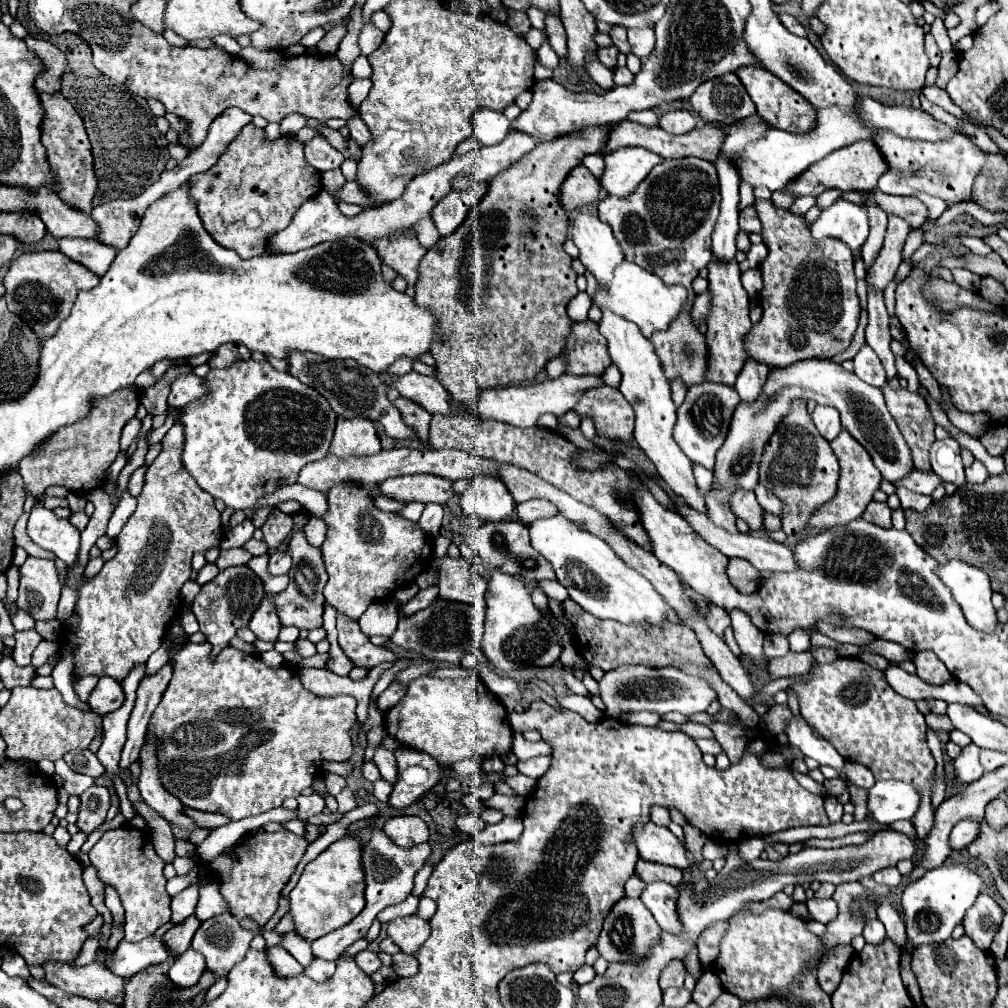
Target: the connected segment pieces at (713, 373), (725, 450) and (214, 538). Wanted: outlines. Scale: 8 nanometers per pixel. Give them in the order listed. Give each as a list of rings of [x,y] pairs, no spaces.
[[[713,258],[707,264],[709,270],[709,292],[711,292],[711,312],[709,312],[709,328],[707,328],[707,340],[709,340],[709,352],[713,352],[713,360],[709,360],[709,382],[719,382],[733,386],[737,374],[741,372],[747,356],[743,350],[743,336],[753,326],[749,320],[749,298],[741,284],[741,270],[737,266],[737,260],[717,260]]]
[[[815,360],[815,362],[799,362],[791,364],[789,368],[775,368],[769,372],[769,380],[765,382],[765,388],[761,392],[761,400],[757,404],[739,404],[733,414],[733,422],[729,428],[729,434],[723,442],[723,446],[717,452],[715,462],[715,480],[713,480],[713,492],[721,506],[731,510],[731,496],[737,488],[755,490],[759,476],[759,458],[763,452],[765,440],[773,434],[773,428],[777,426],[777,420],[789,412],[789,404],[795,398],[815,400],[823,406],[833,406],[841,412],[841,422],[847,432],[853,434],[853,438],[859,440],[859,444],[871,454],[875,466],[883,474],[887,482],[899,482],[905,476],[913,472],[913,458],[911,450],[895,422],[895,418],[889,414],[883,392],[879,388],[873,388],[865,384],[863,380],[857,380],[853,372],[847,372],[841,368],[841,364],[833,364],[829,360]]]
[[[173,424],[169,432],[163,438],[163,450],[147,468],[143,492],[137,498],[137,508],[129,516],[127,524],[123,526],[121,534],[117,536],[119,552],[115,558],[103,564],[101,572],[93,580],[85,580],[77,598],[75,612],[81,618],[81,624],[77,630],[63,634],[59,654],[75,654],[75,672],[77,676],[111,676],[117,682],[121,682],[129,670],[139,664],[147,662],[147,658],[161,646],[161,640],[167,634],[167,628],[175,622],[177,612],[181,610],[181,598],[179,590],[181,586],[191,578],[191,558],[195,552],[205,554],[211,548],[221,546],[223,538],[223,524],[221,524],[221,512],[213,504],[213,496],[205,492],[197,482],[193,482],[193,476],[185,470],[181,462],[183,454],[183,442],[185,432],[181,424]]]

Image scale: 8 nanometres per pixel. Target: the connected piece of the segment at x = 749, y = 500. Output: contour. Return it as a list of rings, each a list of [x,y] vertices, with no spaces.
[[[737,492],[737,496],[733,496],[733,512],[743,518],[751,530],[763,530],[763,508],[753,492]]]

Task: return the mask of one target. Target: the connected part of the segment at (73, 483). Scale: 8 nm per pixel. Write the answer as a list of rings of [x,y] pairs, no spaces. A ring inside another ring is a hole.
[[[133,385],[113,392],[113,396],[105,396],[93,406],[93,412],[77,424],[69,428],[61,428],[57,436],[49,438],[49,444],[33,456],[33,460],[21,460],[19,474],[25,482],[25,492],[39,498],[49,486],[65,486],[69,492],[90,492],[99,485],[99,479],[107,475],[107,468],[113,464],[115,456],[119,454],[119,438],[121,430],[136,414],[140,404],[139,389]]]

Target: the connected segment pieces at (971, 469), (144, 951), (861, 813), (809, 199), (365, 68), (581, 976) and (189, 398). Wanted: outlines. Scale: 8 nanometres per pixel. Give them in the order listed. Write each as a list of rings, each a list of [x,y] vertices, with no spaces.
[[[975,460],[971,466],[965,468],[965,476],[969,482],[985,482],[989,478],[989,472],[987,472],[983,462]]]
[[[153,934],[141,942],[121,940],[109,964],[109,970],[121,978],[131,978],[137,972],[143,972],[145,968],[155,964],[169,962],[171,958],[171,950],[167,948],[161,936]]]
[[[853,784],[850,785],[850,801],[854,805],[854,819],[856,821],[863,821],[867,817],[867,790],[857,787]]]
[[[804,196],[797,198],[790,207],[790,210],[794,214],[804,216],[806,212],[815,205],[816,200],[817,197],[815,196]]]
[[[359,56],[359,58],[353,62],[351,74],[353,74],[355,78],[369,78],[369,76],[371,76],[371,64],[367,62],[365,56]]]
[[[583,964],[575,974],[573,974],[573,980],[577,982],[577,984],[587,984],[589,980],[593,980],[595,978],[595,970],[593,970],[593,966],[589,966],[589,964]]]
[[[181,376],[181,380],[173,382],[171,394],[169,394],[169,406],[173,408],[185,408],[191,402],[201,400],[205,396],[205,380],[199,376]]]

